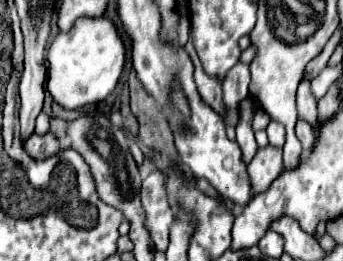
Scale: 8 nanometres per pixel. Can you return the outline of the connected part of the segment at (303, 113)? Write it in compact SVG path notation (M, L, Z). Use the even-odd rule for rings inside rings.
M302 82L296 90L296 110L298 118L308 120L312 126L316 124L316 100L310 92L310 82Z

